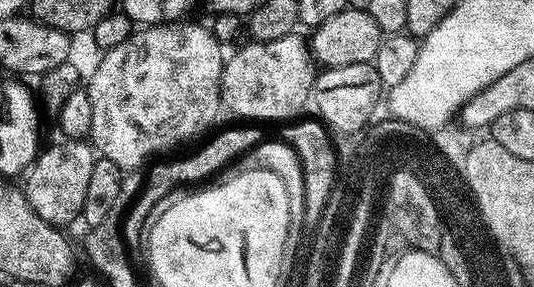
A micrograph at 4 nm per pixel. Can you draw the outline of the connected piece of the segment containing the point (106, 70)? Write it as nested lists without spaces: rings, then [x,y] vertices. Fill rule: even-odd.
[[[163,23],[139,28],[128,40],[120,43],[120,47],[112,47],[101,54],[102,62],[95,67],[90,85],[85,86],[88,99],[92,99],[92,127],[88,140],[98,157],[107,157],[123,171],[138,169],[142,164],[145,166],[155,155],[170,151],[165,149],[197,133],[205,134],[205,129],[220,114],[218,83],[224,64],[223,46],[207,26],[205,29],[202,25],[186,24]]]

